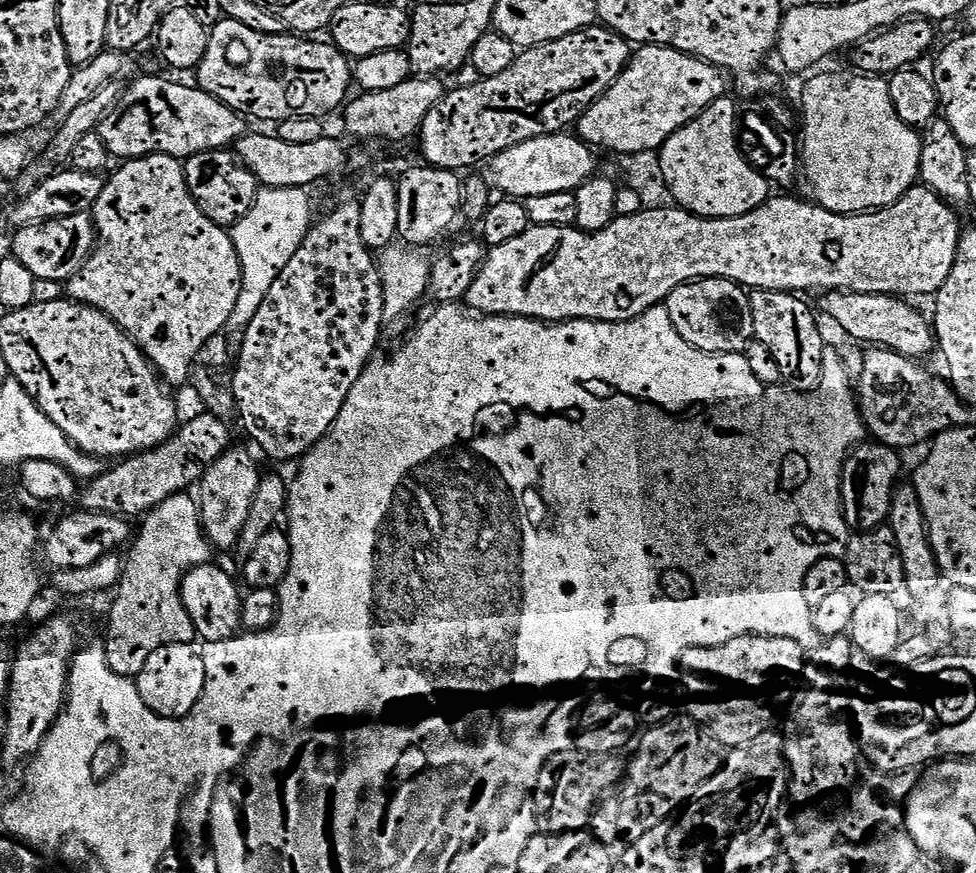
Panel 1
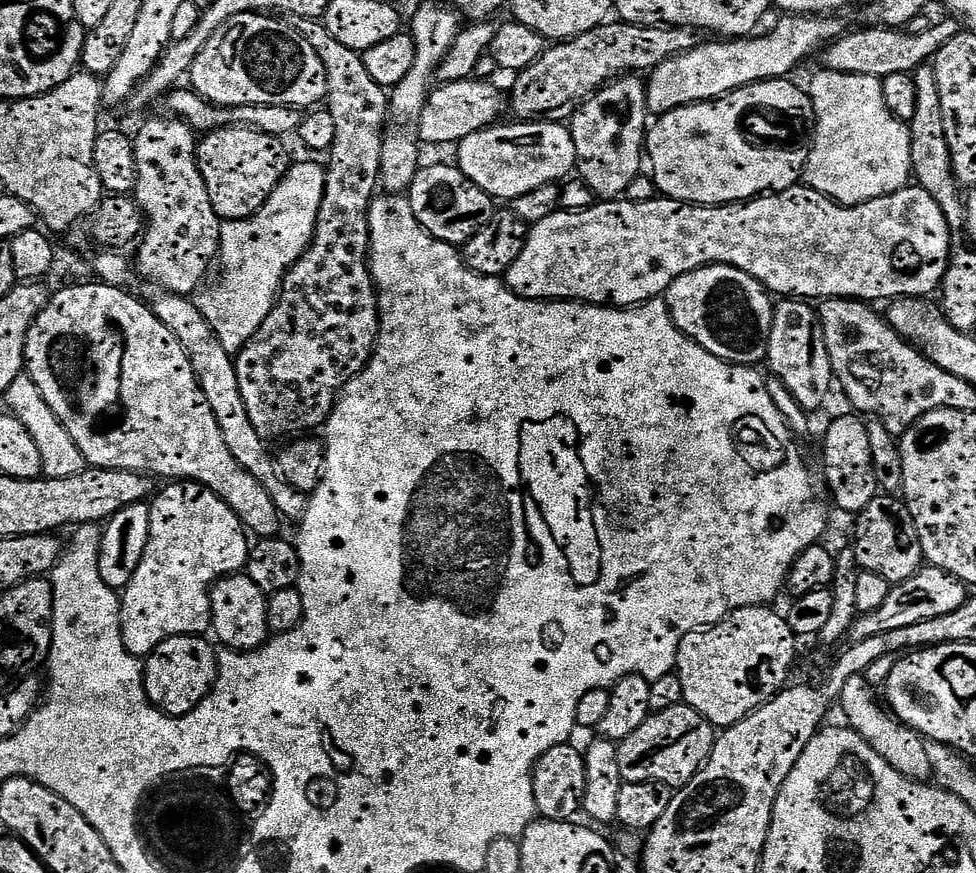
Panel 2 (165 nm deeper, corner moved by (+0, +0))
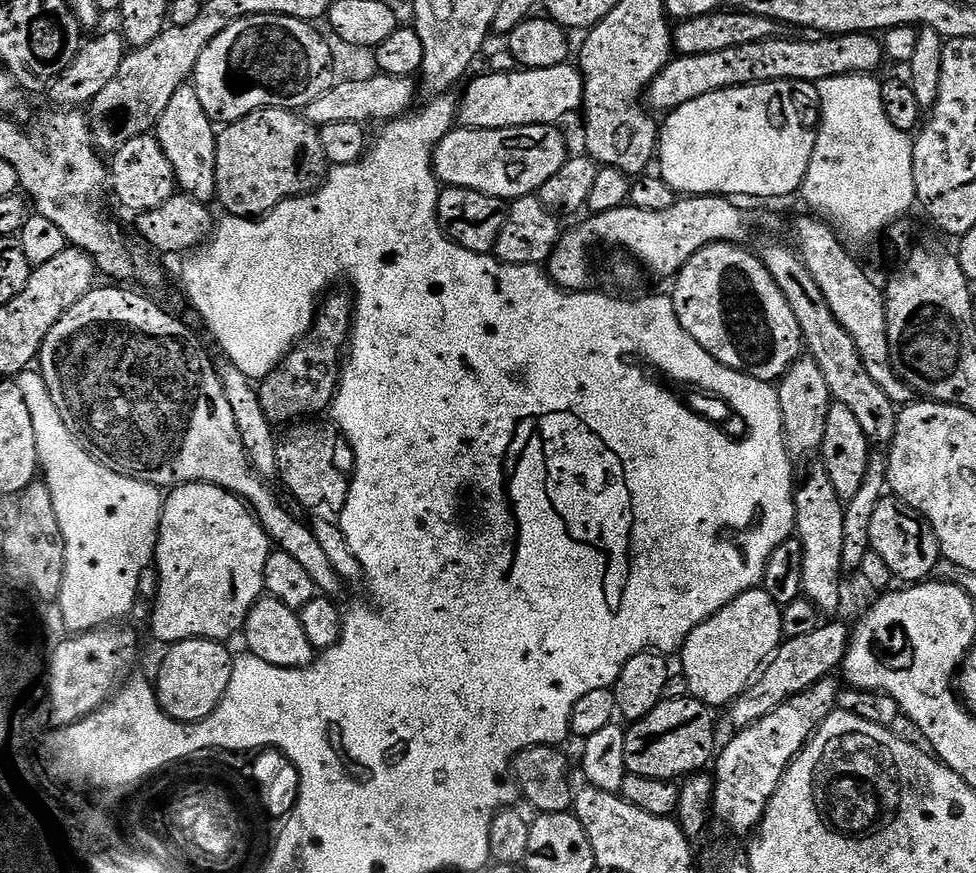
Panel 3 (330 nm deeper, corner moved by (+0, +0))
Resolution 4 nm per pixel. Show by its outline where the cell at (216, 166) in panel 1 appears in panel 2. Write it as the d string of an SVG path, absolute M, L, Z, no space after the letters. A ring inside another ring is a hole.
M220 128L205 135L196 149L196 161L202 174L202 182L206 182L206 190L210 193L210 203L221 221L248 220L272 197L272 192L284 178L286 163L280 153L281 141L275 136L267 136L264 132L255 132L252 128Z

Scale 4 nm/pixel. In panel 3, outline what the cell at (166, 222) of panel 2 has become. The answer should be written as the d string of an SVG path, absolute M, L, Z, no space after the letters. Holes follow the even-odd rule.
M185 86L179 88L166 106L164 113L156 122L154 135L160 141L160 146L169 159L173 172L176 175L176 183L181 193L187 194L199 204L211 205L216 200L216 137L217 129L211 118L202 110L202 102L198 102L198 94L195 87Z

